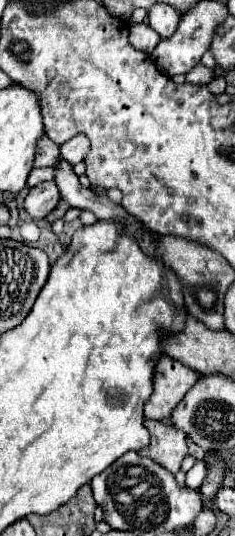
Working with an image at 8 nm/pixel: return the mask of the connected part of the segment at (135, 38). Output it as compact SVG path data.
M139 23L139 25L129 27L129 41L131 41L133 47L137 47L137 49L141 49L145 53L153 53L153 49L161 41L161 37L149 25Z

